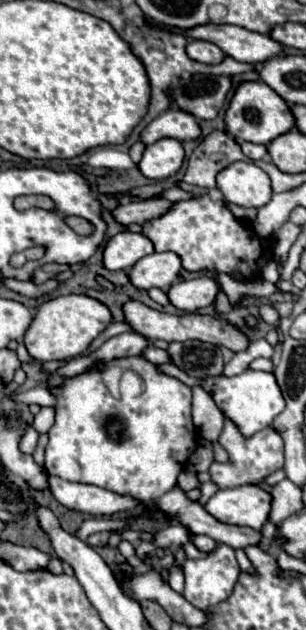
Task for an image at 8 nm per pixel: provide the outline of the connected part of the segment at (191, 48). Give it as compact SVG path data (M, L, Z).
M190 40L186 46L186 52L192 60L202 64L220 64L226 58L216 44L206 40Z

